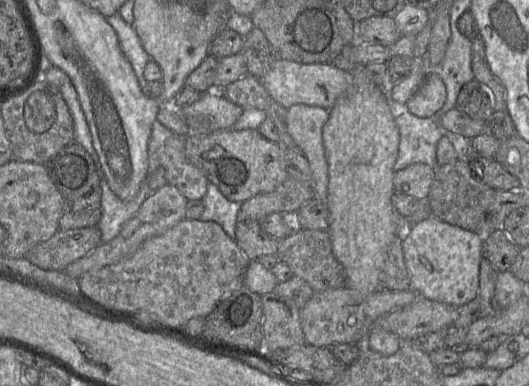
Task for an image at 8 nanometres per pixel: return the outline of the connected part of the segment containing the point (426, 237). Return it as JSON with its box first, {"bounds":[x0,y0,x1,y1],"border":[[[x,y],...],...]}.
{"bounds":[402,216,483,308],"border":[[[433,216],[407,227],[402,235],[402,249],[411,289],[419,298],[438,301],[455,308],[475,299],[479,289],[483,237]]]}

